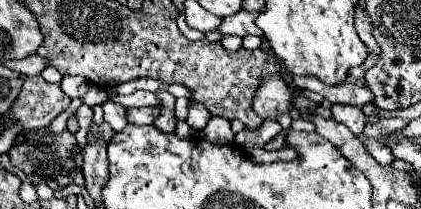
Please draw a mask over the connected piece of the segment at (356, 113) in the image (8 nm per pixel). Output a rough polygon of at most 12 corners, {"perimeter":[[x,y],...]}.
{"perimeter":[[332,106],[332,118],[360,134],[366,118],[356,106]]}

